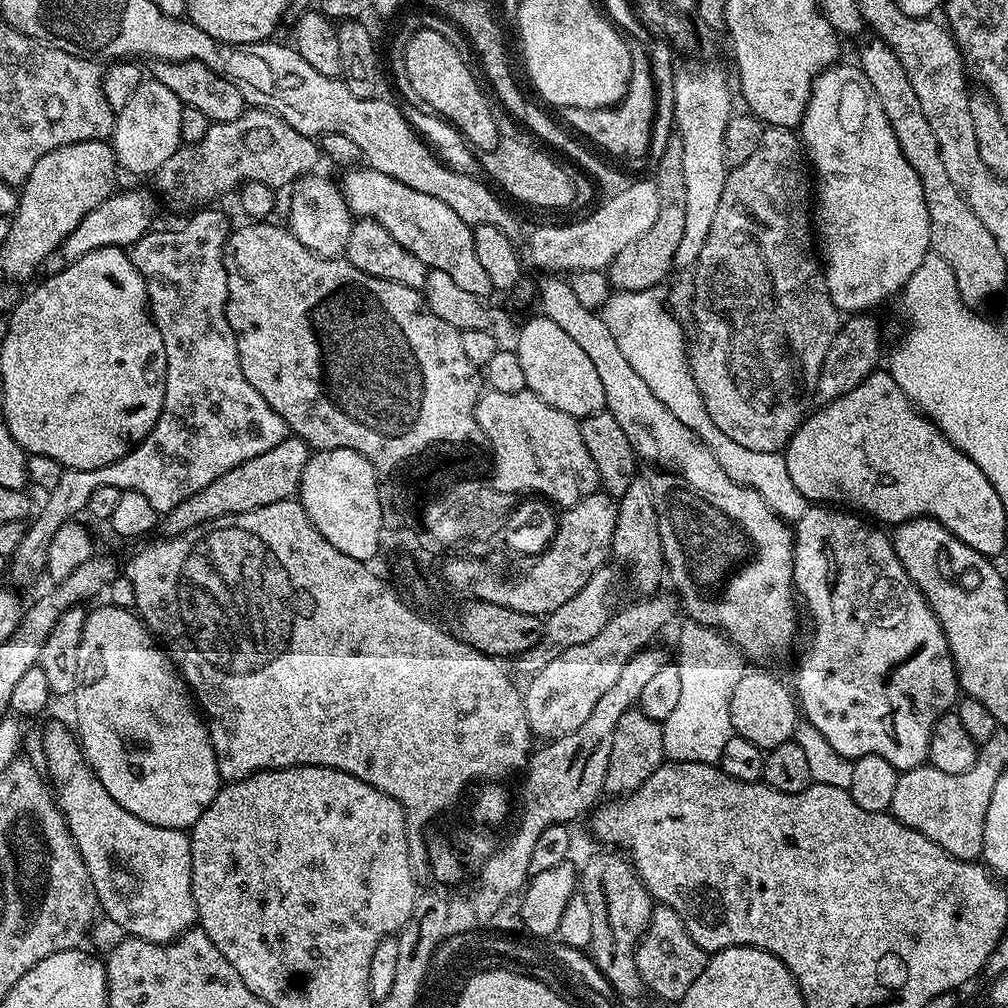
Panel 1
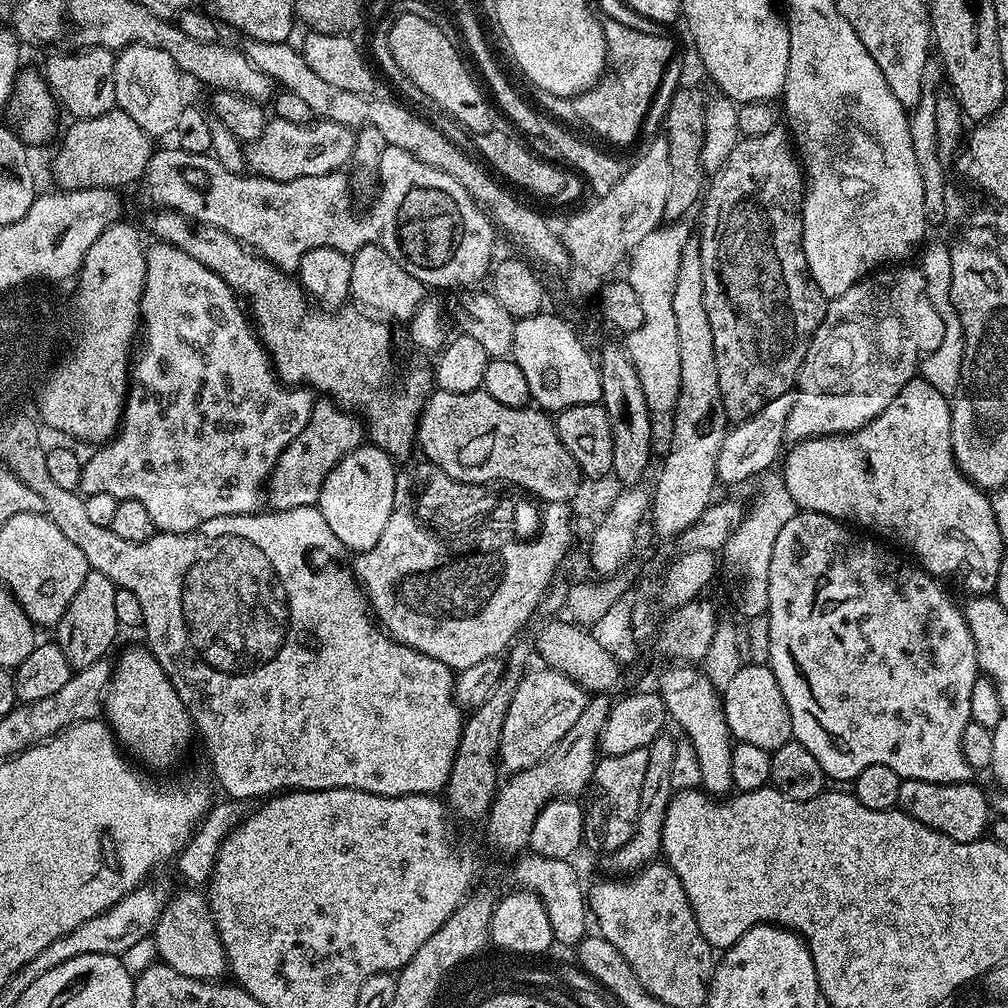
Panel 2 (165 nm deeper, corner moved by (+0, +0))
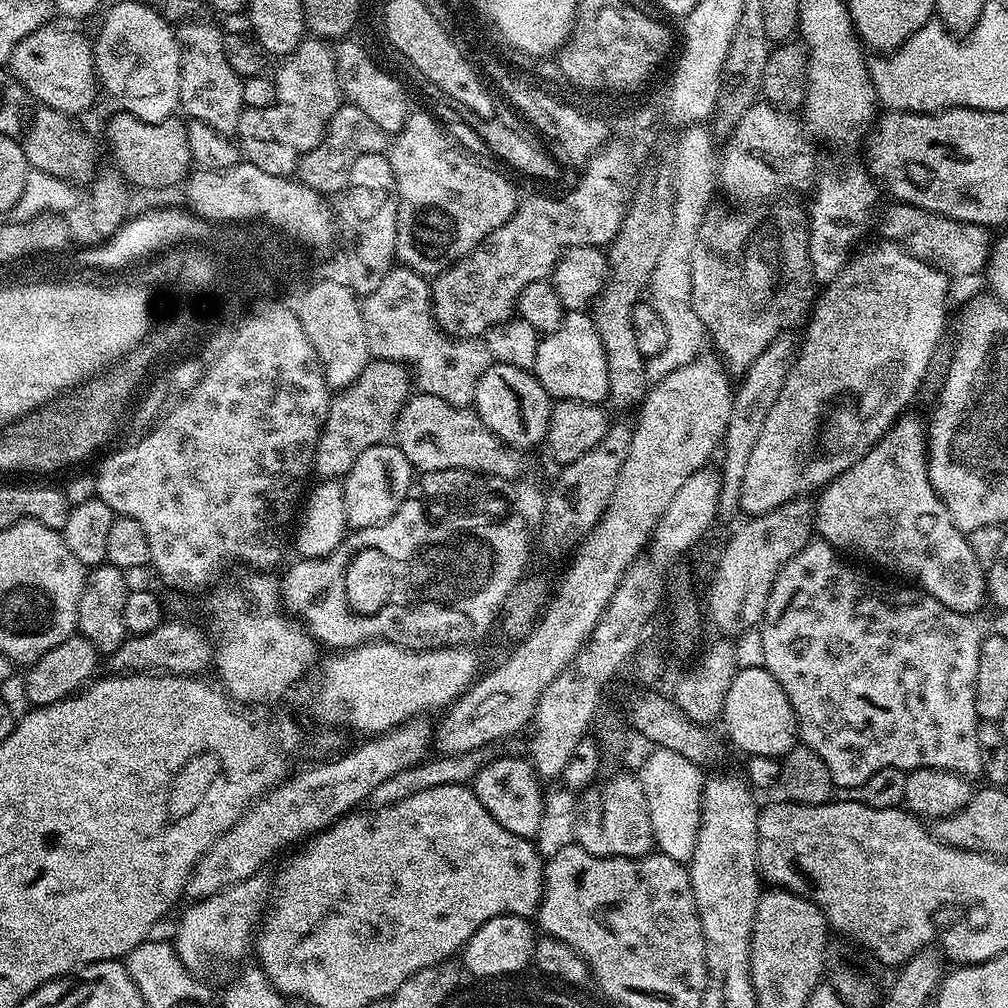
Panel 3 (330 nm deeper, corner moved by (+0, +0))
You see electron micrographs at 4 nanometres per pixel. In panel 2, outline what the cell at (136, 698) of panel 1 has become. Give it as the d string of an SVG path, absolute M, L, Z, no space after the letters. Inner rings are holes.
M144 646L128 649L121 654L120 661L115 661L102 696L102 716L117 744L141 765L168 768L187 750L192 736L194 740L194 725L188 708L182 698L178 698L178 690L174 690L152 651Z

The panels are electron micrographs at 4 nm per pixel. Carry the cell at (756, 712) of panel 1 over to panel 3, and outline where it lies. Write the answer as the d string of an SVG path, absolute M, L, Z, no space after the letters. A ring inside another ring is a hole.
M765 667L737 671L726 690L722 725L728 731L732 744L748 756L775 756L783 758L798 744L798 725L794 706L786 698L786 690Z

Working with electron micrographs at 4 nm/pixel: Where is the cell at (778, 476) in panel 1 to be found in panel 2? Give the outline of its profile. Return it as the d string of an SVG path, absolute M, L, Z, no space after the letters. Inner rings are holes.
M783 481L768 482L757 496L752 508L745 513L739 527L732 532L720 551L721 561L742 572L742 592L738 596L738 608L745 619L762 616L769 606L769 568L775 539L790 518L797 514L796 503L790 498Z

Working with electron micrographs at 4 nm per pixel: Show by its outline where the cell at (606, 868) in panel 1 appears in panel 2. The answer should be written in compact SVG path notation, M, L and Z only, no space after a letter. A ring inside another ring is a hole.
M661 734L654 738L646 758L646 774L642 781L642 799L638 802L638 818L632 837L618 850L603 857L604 864L612 874L631 874L653 863L662 852L662 830L666 822L668 803L674 795L674 754L678 743L677 737Z

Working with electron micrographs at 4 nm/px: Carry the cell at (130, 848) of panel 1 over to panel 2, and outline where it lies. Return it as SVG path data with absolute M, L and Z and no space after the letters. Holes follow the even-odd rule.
M184 890L171 897L164 905L156 923L154 939L156 955L163 963L170 965L178 974L186 974L199 980L219 981L223 972L229 971L228 960L224 957L224 947L212 917L207 899L199 891Z

